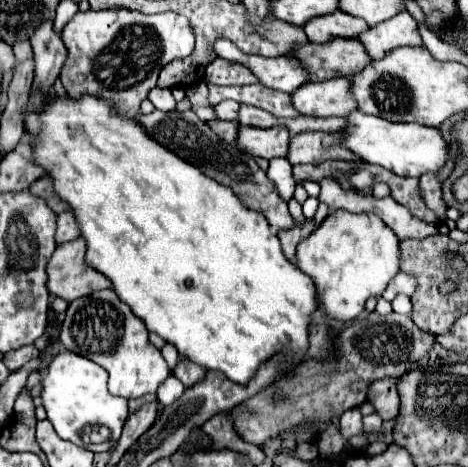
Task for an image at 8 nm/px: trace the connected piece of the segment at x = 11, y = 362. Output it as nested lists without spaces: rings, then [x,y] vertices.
[[[26,345],[26,347],[20,347],[16,351],[8,351],[4,355],[4,365],[10,369],[10,371],[18,371],[24,363],[28,363],[30,359],[38,357],[40,351],[34,347],[34,345]]]

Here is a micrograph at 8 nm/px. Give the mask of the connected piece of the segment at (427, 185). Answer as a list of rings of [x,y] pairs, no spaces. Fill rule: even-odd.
[[[430,175],[420,177],[420,195],[428,209],[432,209],[440,223],[446,223],[446,209],[448,205],[442,199],[442,181],[432,181]]]

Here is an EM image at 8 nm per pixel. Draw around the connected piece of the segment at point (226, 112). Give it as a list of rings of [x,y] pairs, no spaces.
[[[222,101],[216,105],[216,117],[224,119],[224,121],[232,121],[238,119],[238,103],[236,101]]]

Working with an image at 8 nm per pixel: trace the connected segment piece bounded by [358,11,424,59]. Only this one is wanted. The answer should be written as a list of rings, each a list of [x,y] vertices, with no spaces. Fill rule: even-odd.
[[[402,11],[400,15],[372,27],[358,39],[364,43],[364,47],[368,47],[368,53],[374,59],[382,59],[390,51],[404,47],[404,45],[410,45],[410,47],[424,45],[420,31],[418,31],[418,23],[416,19],[412,19],[408,11]]]

